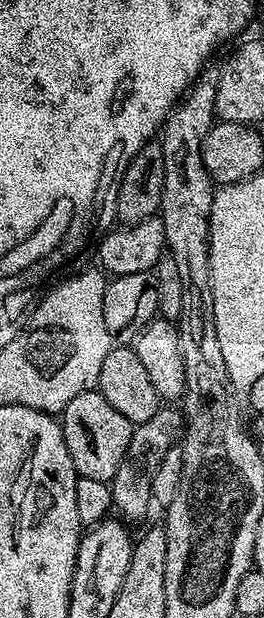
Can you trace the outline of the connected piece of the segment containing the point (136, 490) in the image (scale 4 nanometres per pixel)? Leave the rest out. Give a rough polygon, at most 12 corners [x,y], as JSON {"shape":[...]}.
{"shape":[[178,409],[132,429],[109,483],[124,523],[153,510],[153,476],[182,439]]}

